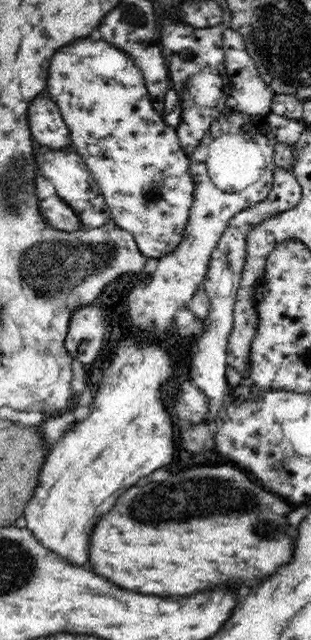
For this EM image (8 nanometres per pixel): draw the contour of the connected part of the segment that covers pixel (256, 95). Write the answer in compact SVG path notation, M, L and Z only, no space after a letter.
M233 28L226 29L222 46L226 73L231 75L230 96L239 99L239 111L249 115L269 113L275 92L261 79L245 47L245 38Z

